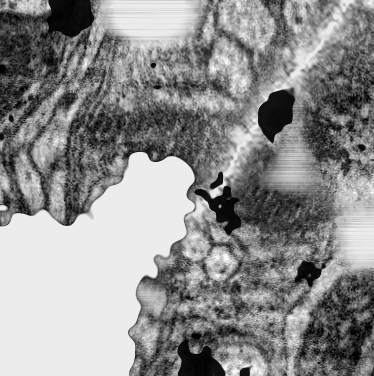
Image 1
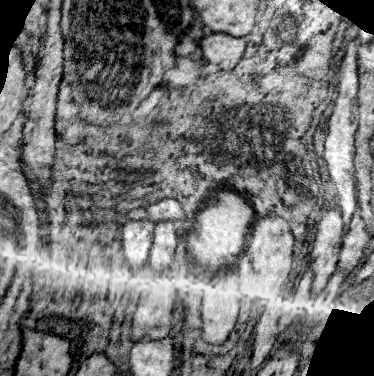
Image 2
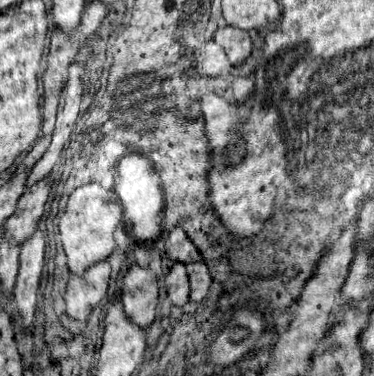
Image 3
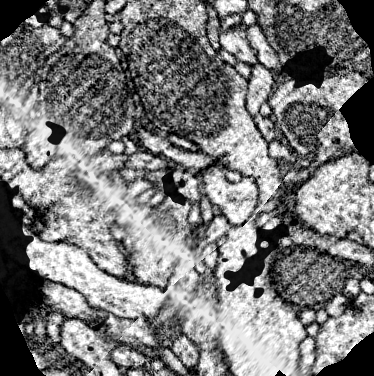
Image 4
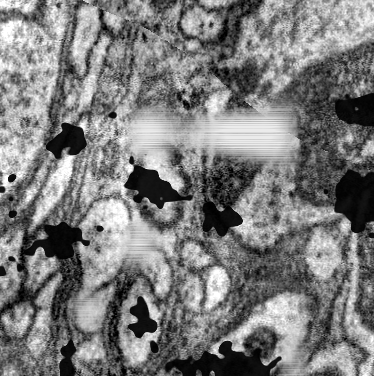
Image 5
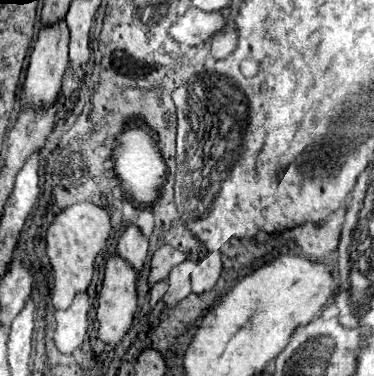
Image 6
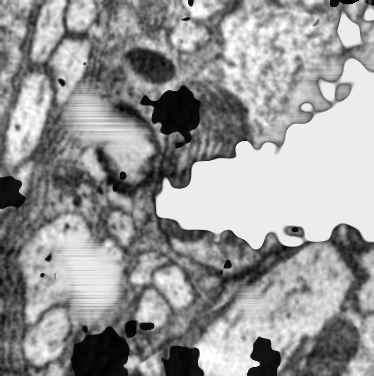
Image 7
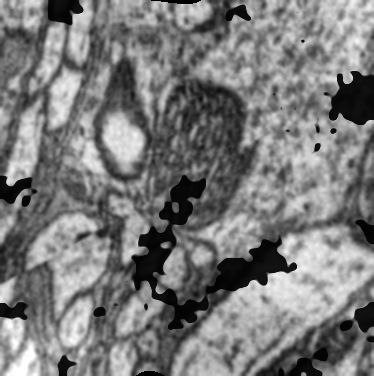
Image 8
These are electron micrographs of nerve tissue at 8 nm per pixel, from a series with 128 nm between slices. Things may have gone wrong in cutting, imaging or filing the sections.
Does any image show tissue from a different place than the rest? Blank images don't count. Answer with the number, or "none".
4

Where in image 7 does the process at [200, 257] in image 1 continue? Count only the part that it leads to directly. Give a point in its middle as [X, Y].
[153, 312]

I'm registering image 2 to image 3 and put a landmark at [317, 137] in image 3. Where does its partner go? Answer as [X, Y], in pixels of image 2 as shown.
[111, 79]

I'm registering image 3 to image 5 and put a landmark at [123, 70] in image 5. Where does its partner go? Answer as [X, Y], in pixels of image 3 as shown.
[102, 69]

